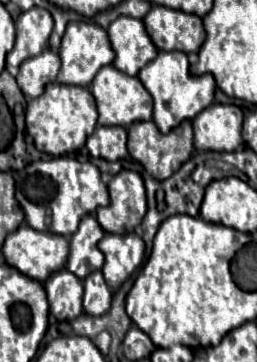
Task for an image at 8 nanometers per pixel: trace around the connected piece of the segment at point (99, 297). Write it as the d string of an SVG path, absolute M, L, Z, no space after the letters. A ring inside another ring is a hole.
M93 271L83 279L83 311L87 315L105 315L111 307L111 297L113 293L107 287L101 271Z

